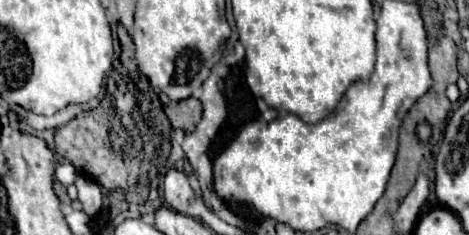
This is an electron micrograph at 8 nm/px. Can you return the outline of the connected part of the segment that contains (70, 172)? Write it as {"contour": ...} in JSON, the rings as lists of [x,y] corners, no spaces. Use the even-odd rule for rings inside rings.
{"contour":[[[62,163],[62,165],[58,165],[58,169],[56,169],[56,177],[58,177],[58,181],[62,183],[62,185],[72,185],[74,181],[76,181],[76,167],[74,165],[70,165],[70,163]]]}

